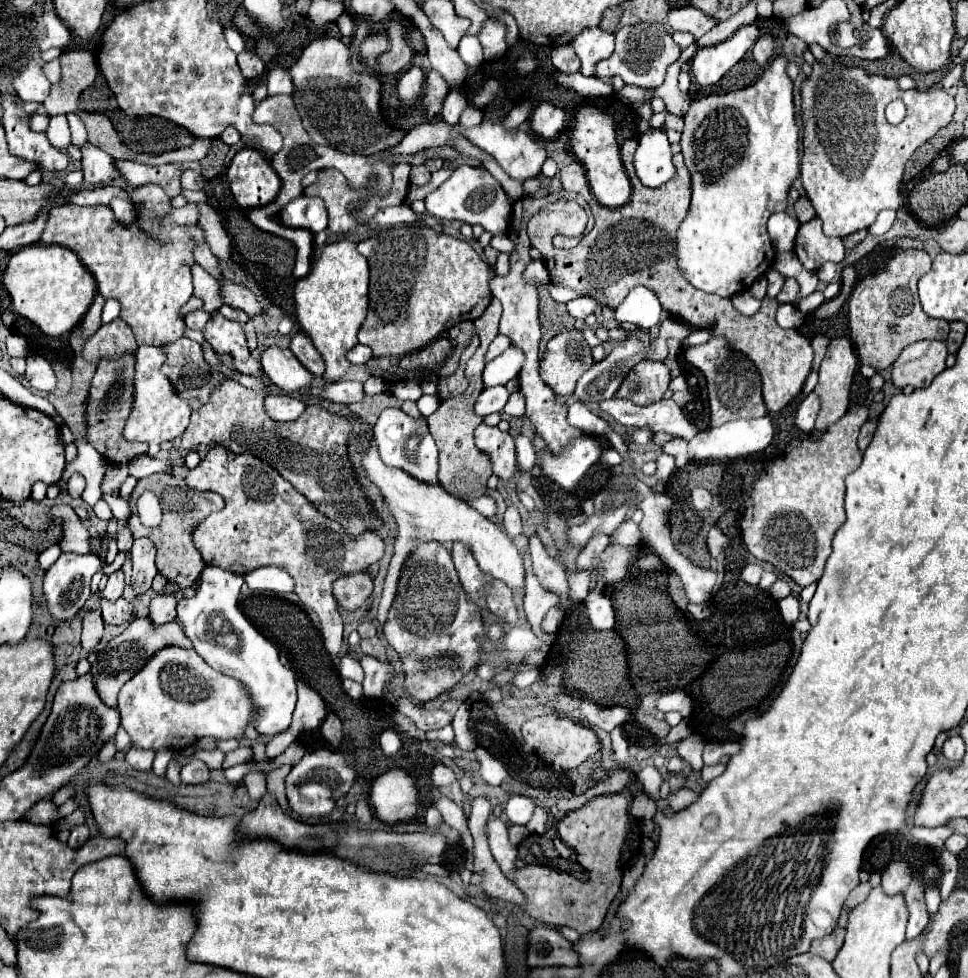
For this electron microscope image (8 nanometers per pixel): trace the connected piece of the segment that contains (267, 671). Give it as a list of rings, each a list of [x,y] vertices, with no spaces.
[[[205,566],[199,580],[195,596],[179,600],[177,620],[183,626],[185,636],[193,642],[195,652],[215,670],[227,676],[237,676],[255,700],[253,726],[259,734],[275,736],[289,728],[291,716],[297,702],[295,674],[279,662],[277,648],[263,638],[255,626],[239,610],[239,590],[243,586],[243,576],[233,574],[215,566]]]

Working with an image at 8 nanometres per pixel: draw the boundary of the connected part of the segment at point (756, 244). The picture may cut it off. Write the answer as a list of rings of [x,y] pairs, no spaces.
[[[775,56],[757,84],[743,88],[741,92],[695,100],[685,118],[681,152],[685,156],[685,166],[693,176],[693,200],[675,236],[677,268],[695,288],[721,298],[731,298],[733,294],[747,290],[769,270],[773,248],[765,224],[771,214],[787,210],[789,188],[799,176],[799,128],[795,122],[793,80],[787,76],[787,62],[787,56]]]

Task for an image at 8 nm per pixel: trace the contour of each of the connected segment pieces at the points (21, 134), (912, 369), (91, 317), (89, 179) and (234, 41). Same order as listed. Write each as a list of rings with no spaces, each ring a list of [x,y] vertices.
[[[1,94],[3,102],[3,128],[7,132],[9,152],[37,162],[41,170],[63,170],[68,165],[69,156],[59,152],[45,134],[33,132],[29,126],[29,114],[17,102],[15,94]]]
[[[921,340],[907,346],[893,362],[891,382],[897,388],[927,388],[945,370],[947,346],[941,340]]]
[[[97,294],[93,298],[93,304],[89,306],[83,322],[81,322],[81,326],[85,330],[85,336],[91,336],[101,326],[101,308],[103,308],[103,304],[105,304],[105,298],[101,294]]]
[[[85,142],[81,154],[85,184],[103,184],[119,178],[119,174],[115,172],[115,160],[107,156],[107,152],[103,152],[101,148],[95,148],[91,142]]]
[[[225,28],[225,40],[227,40],[229,48],[231,48],[235,54],[239,54],[239,52],[245,50],[245,38],[241,36],[239,30],[235,30],[235,28]]]

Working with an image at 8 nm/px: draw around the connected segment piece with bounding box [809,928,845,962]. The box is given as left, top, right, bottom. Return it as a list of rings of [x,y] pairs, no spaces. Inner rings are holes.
[[[835,928],[835,932],[831,932],[829,936],[825,936],[821,940],[813,940],[809,952],[815,954],[815,956],[825,958],[827,962],[831,962],[837,956],[841,944],[843,944],[843,936],[845,936],[845,930],[843,928]]]

